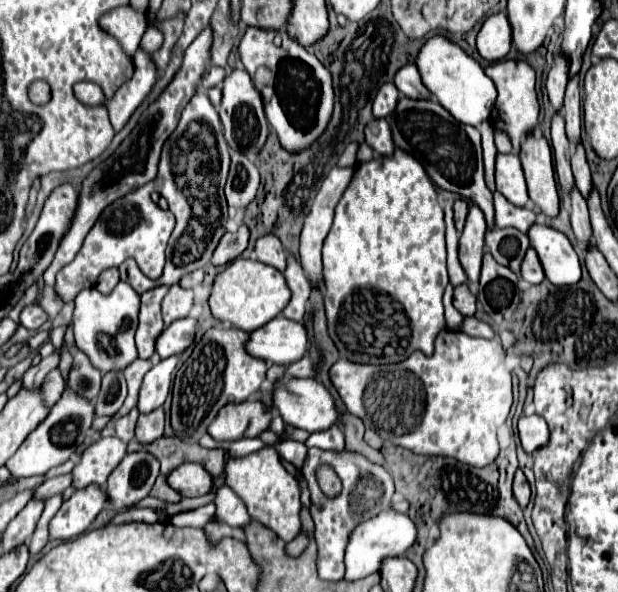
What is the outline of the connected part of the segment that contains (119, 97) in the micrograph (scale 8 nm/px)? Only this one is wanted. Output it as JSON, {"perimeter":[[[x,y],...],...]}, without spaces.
{"perimeter":[[[141,49],[135,53],[135,73],[133,77],[113,95],[113,99],[107,99],[107,111],[109,119],[115,131],[119,131],[131,113],[141,105],[141,101],[147,97],[155,83],[155,65],[147,53]]]}

